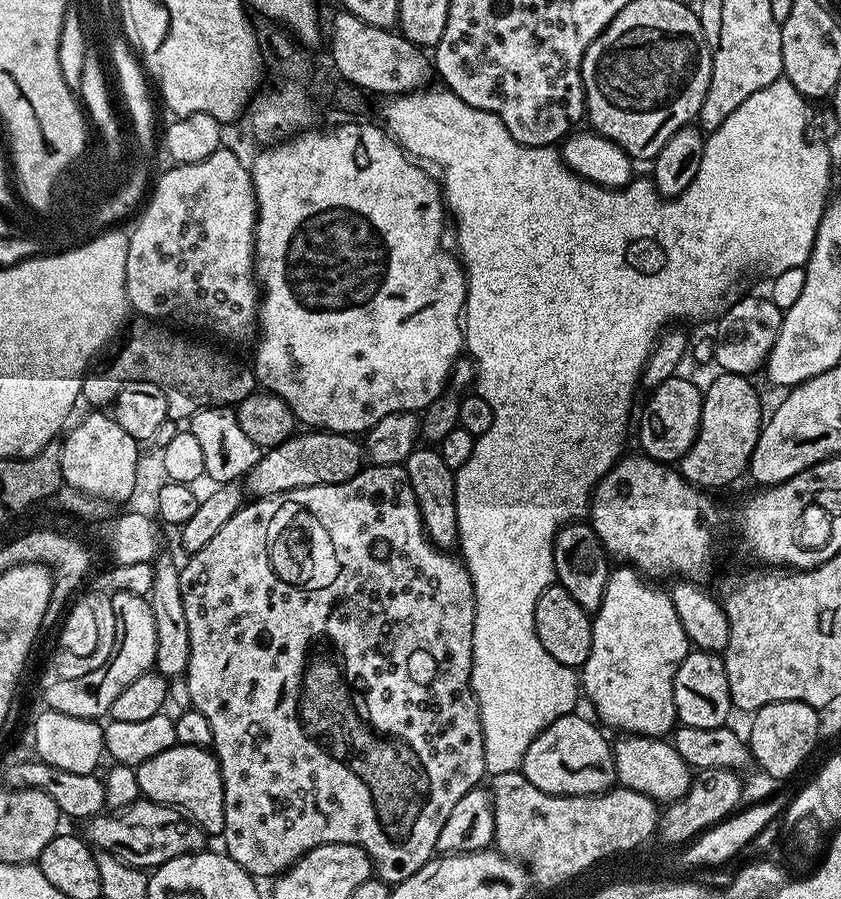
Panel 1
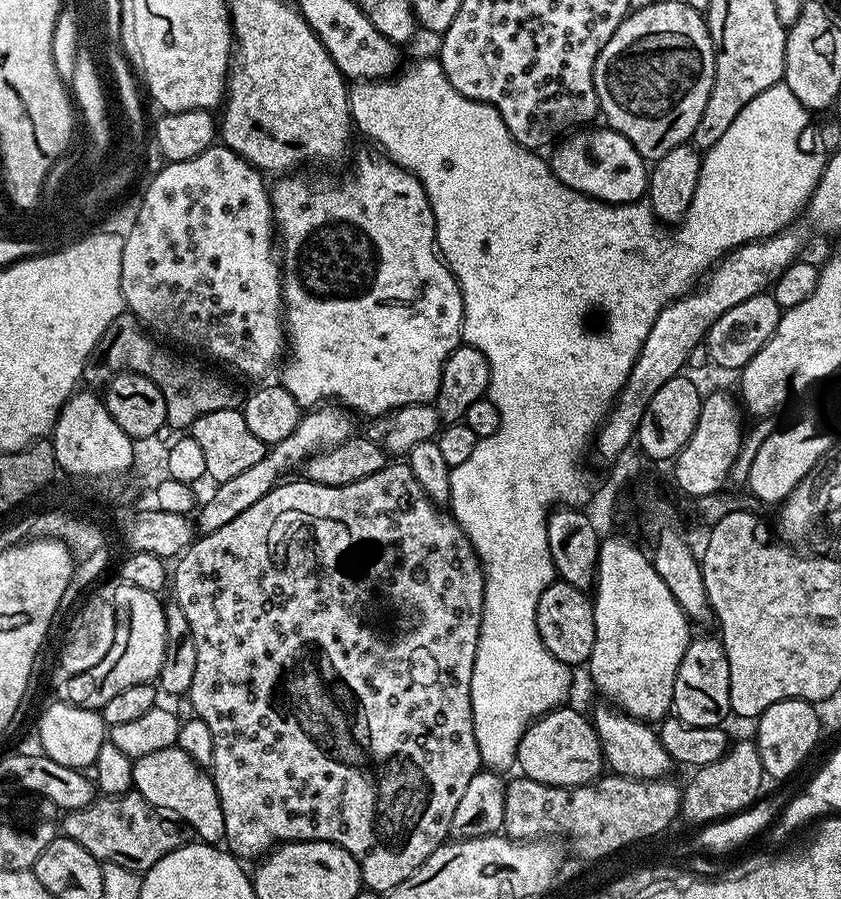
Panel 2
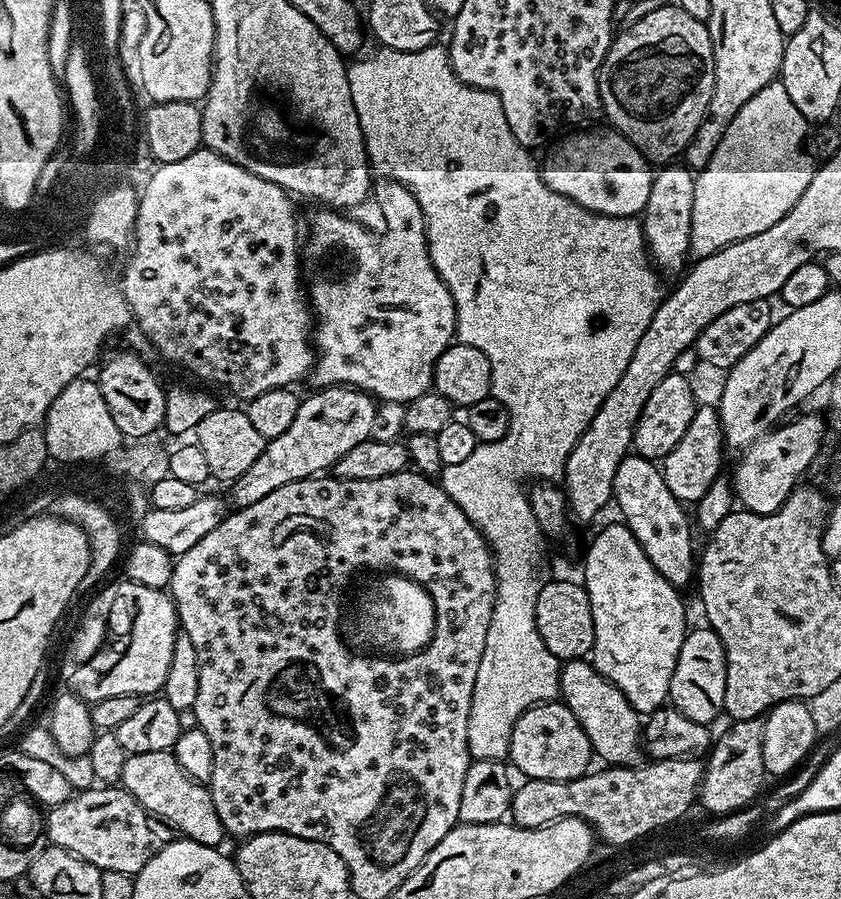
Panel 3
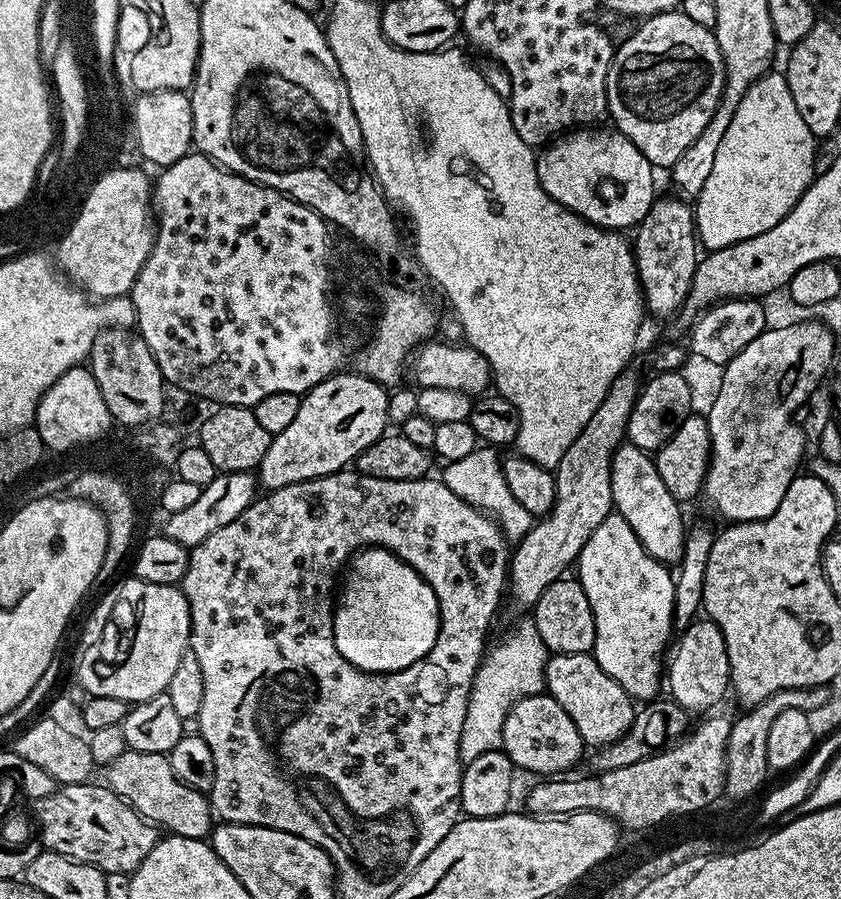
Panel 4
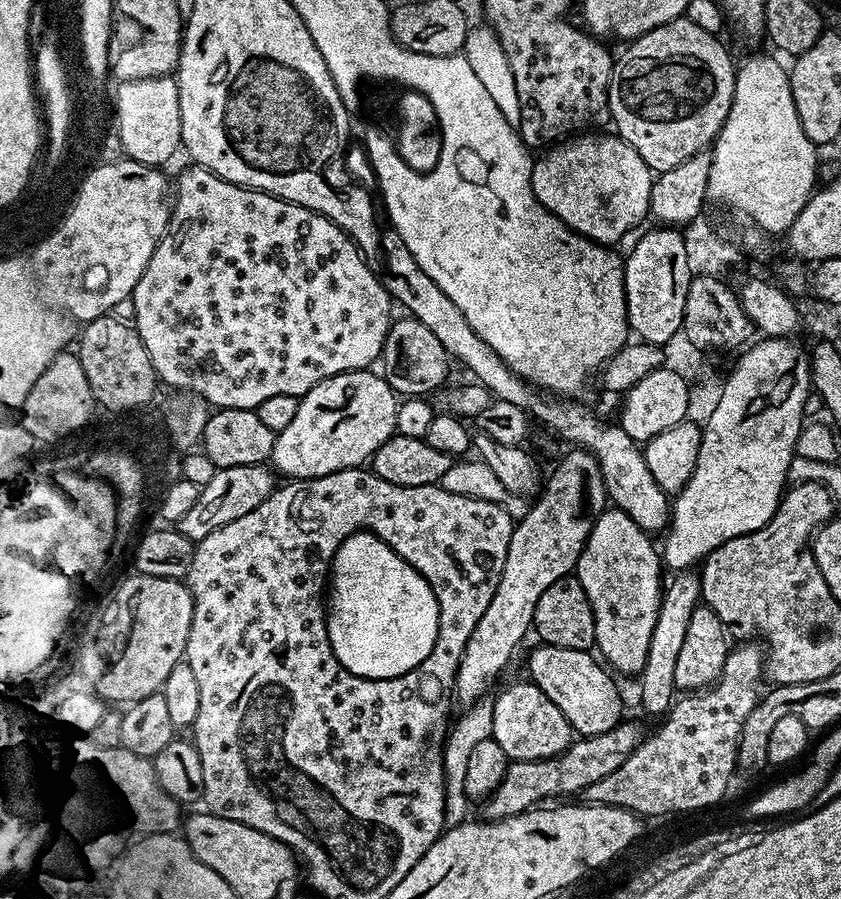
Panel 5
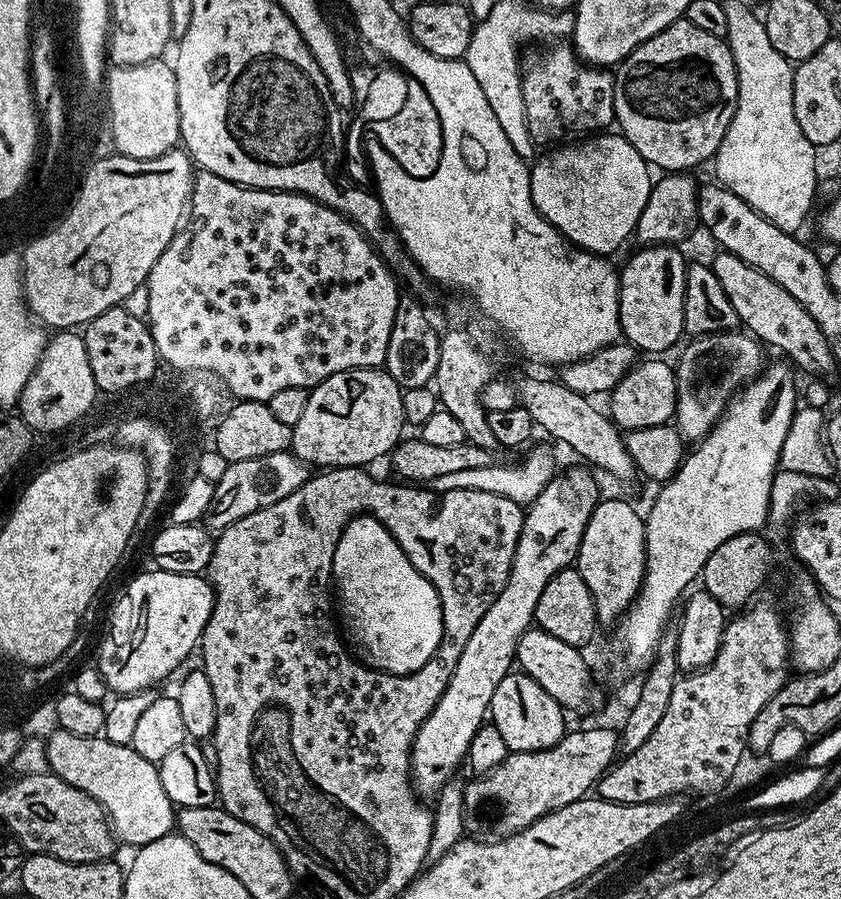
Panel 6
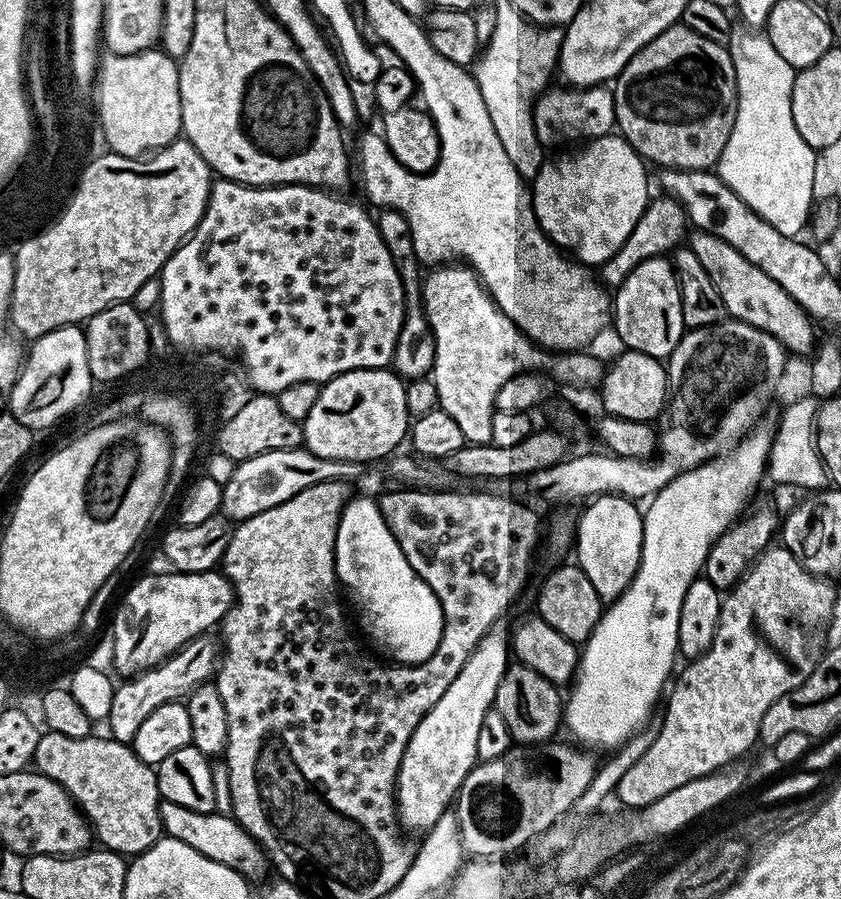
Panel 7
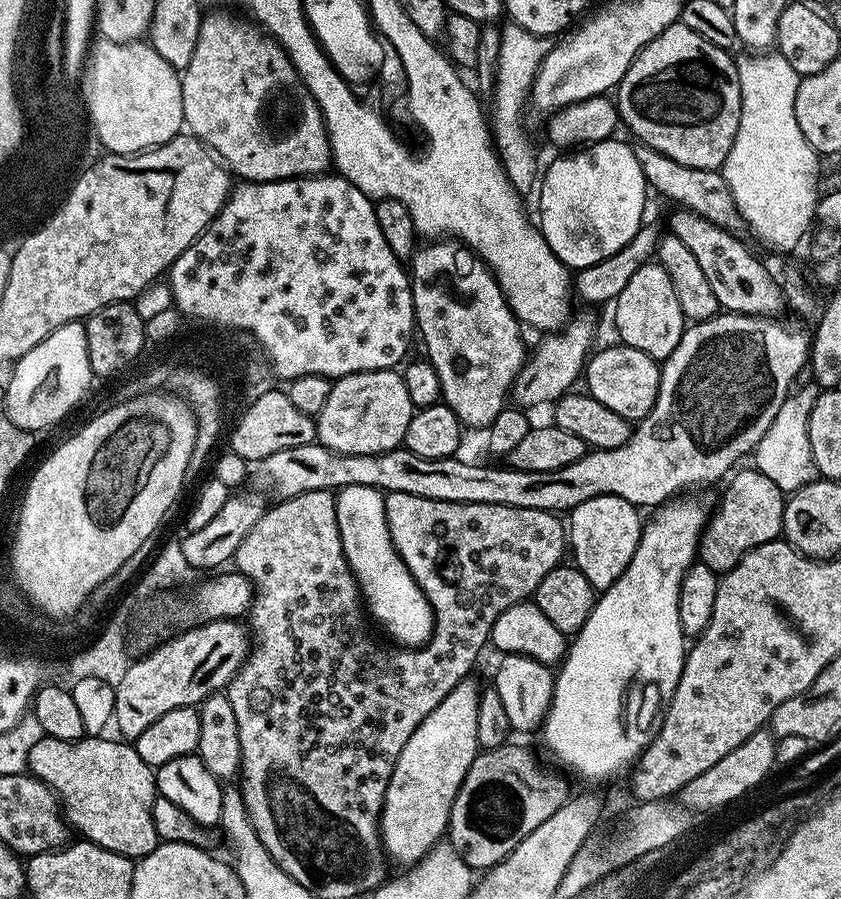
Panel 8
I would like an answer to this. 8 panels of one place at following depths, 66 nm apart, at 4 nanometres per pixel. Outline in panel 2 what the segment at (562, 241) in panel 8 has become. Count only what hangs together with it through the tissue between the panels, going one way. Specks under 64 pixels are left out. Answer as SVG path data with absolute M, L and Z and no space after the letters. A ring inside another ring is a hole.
M588 126L573 131L551 149L550 167L553 174L566 186L593 200L607 204L631 204L639 201L648 187L649 169L646 162L625 136L607 126L596 127Z

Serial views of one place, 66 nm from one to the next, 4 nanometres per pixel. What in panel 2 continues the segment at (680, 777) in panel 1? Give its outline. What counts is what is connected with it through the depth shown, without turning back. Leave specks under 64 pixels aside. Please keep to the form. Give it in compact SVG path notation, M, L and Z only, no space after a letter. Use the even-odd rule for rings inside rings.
M615 706L603 707L591 713L590 719L598 734L605 765L615 775L631 780L659 780L667 777L671 773L668 771L674 768L674 761L666 754L657 729L651 723L627 716Z

